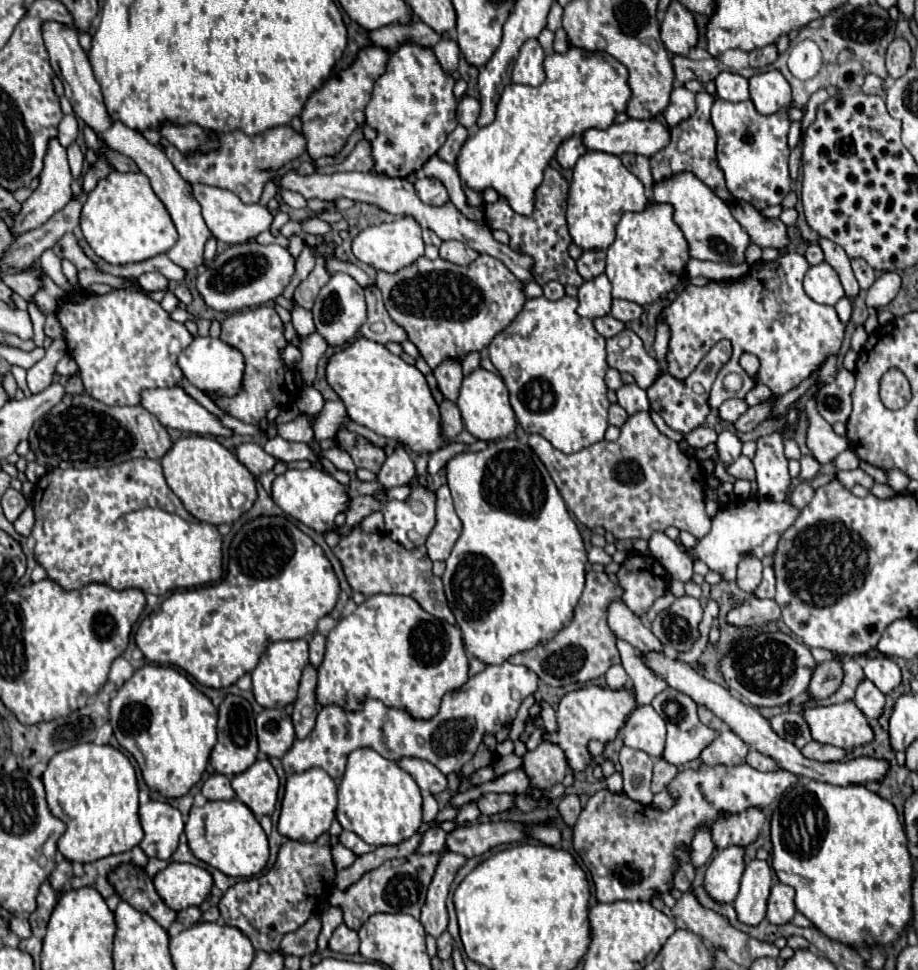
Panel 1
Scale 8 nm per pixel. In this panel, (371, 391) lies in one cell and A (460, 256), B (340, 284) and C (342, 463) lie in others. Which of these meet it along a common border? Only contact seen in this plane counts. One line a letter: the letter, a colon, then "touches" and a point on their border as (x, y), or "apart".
A: apart
B: touches (349, 342)
C: apart

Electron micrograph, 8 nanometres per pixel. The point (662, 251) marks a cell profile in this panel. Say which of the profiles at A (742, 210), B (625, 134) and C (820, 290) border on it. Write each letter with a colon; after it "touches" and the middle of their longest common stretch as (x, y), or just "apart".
A: apart
B: apart
C: apart

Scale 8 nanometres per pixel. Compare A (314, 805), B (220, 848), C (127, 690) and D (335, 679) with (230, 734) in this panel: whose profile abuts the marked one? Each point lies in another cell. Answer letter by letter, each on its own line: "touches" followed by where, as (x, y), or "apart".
A: apart
B: apart
C: touches (216, 735)
D: apart

